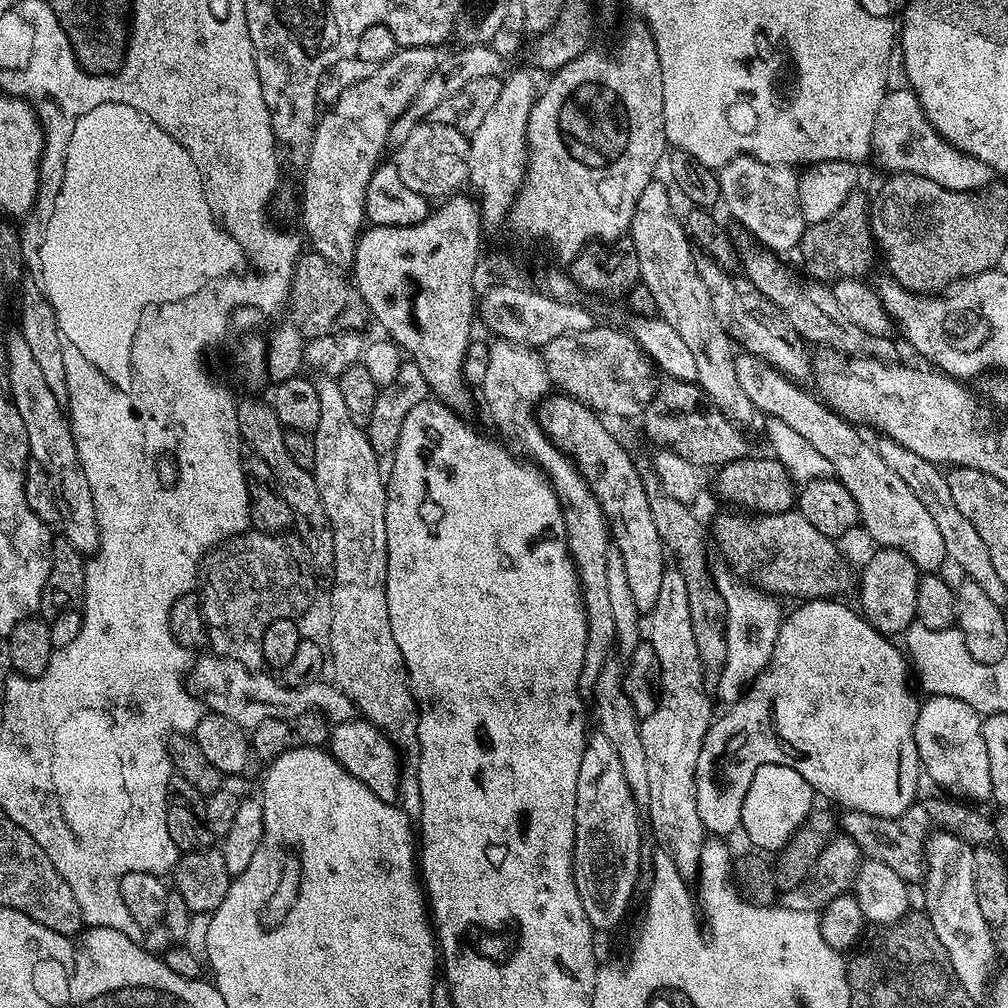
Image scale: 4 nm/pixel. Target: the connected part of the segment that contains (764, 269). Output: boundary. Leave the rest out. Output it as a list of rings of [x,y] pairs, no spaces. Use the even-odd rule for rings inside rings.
[[[733,223],[730,235],[733,244],[738,249],[739,263],[741,265],[744,263],[743,275],[748,277],[748,281],[757,290],[766,294],[766,298],[770,298],[770,302],[774,302],[778,310],[782,310],[790,326],[794,326],[797,334],[809,345],[824,344],[820,346],[834,352],[843,352],[846,356],[873,356],[875,360],[886,361],[891,361],[895,357],[892,356],[896,352],[894,339],[887,336],[874,337],[866,330],[854,326],[854,323],[850,322],[843,312],[842,306],[835,300],[835,294],[827,283],[807,282],[808,284],[803,284],[802,281],[795,280],[791,270],[780,261],[783,259],[777,253],[768,251],[767,248],[753,240],[751,234],[741,224]]]

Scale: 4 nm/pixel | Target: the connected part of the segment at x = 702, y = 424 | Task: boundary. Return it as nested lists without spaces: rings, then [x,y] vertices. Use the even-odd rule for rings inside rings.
[[[671,378],[663,382],[665,384],[657,387],[642,413],[644,432],[653,440],[653,445],[674,450],[704,470],[745,459],[749,455],[745,429],[722,414],[722,410],[701,390],[699,384]]]

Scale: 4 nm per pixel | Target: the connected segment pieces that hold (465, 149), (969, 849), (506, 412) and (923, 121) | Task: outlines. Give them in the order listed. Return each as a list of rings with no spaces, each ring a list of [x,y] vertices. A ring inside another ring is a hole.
[[[421,122],[395,149],[394,163],[402,182],[418,194],[429,198],[447,198],[461,191],[468,184],[470,170],[469,137],[449,124]]]
[[[936,830],[924,844],[924,905],[930,926],[938,934],[938,942],[946,946],[952,972],[974,1001],[983,1001],[993,979],[992,966],[998,960],[992,931],[982,918],[978,894],[974,894],[974,848],[968,841],[947,830]]]
[[[497,339],[496,345],[486,354],[486,365],[482,370],[480,388],[484,391],[484,408],[497,428],[499,439],[511,451],[526,454],[527,459],[548,475],[554,486],[554,494],[562,506],[566,522],[568,549],[580,579],[580,594],[584,597],[584,609],[588,619],[588,642],[584,659],[583,683],[595,684],[600,667],[609,659],[616,638],[613,607],[610,606],[609,583],[606,582],[607,554],[610,547],[610,525],[604,517],[602,506],[590,490],[586,478],[578,466],[544,433],[538,419],[540,403],[549,395],[553,387],[552,379],[544,365],[544,357],[535,348],[524,348],[509,340]]]
[[[907,86],[896,88],[893,92],[892,89],[885,91],[882,106],[878,106],[878,118],[874,118],[872,156],[885,168],[885,173],[918,174],[955,192],[977,193],[987,189],[994,180],[992,168],[986,166],[986,162],[978,162],[978,158],[958,150],[934,130],[918,98]]]

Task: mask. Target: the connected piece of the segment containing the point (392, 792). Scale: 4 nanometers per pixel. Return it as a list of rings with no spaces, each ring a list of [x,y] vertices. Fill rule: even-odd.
[[[363,718],[333,723],[328,733],[327,747],[332,757],[378,798],[392,802],[399,797],[402,756],[382,729],[375,728],[370,721]]]

